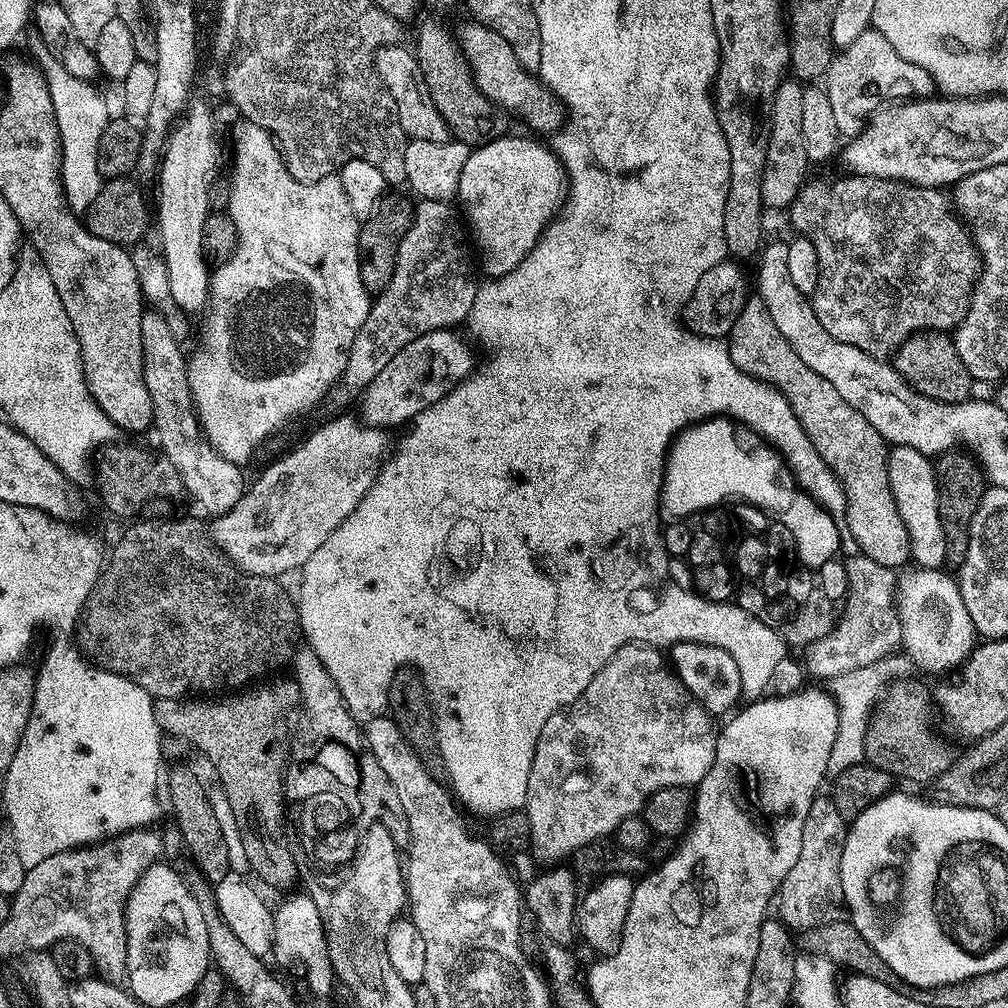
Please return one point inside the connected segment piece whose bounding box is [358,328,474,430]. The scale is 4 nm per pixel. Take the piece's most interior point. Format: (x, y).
(423, 373)

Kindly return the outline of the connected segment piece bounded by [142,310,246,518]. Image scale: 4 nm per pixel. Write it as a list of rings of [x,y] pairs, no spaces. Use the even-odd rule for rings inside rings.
[[[152,310],[144,311],[142,314],[142,362],[144,363],[146,390],[150,393],[150,402],[152,403],[152,428],[154,433],[156,432],[157,438],[160,439],[159,451],[178,470],[183,491],[189,492],[209,512],[209,517],[215,518],[224,516],[235,507],[246,491],[246,480],[244,484],[244,476],[240,473],[243,472],[241,465],[218,455],[216,449],[208,443],[204,436],[204,430],[200,426],[200,418],[196,414],[196,404],[192,401],[188,361],[189,357],[186,352],[184,356],[183,350],[180,349],[180,344],[176,341],[176,336],[172,333],[167,318],[159,316]]]

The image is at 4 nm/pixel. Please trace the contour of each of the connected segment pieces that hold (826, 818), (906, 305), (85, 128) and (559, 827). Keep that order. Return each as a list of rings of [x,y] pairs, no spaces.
[[[816,795],[814,802],[810,802],[810,814],[806,814],[806,826],[802,826],[802,850],[798,854],[798,862],[794,862],[790,874],[786,874],[780,883],[778,916],[789,929],[803,930],[829,924],[845,915],[840,867],[847,837],[848,824],[842,814],[838,814],[838,806],[834,806],[831,795]]]
[[[852,176],[848,180],[827,184],[824,180],[813,179],[805,183],[802,191],[794,198],[786,216],[792,219],[792,224],[799,235],[806,237],[818,250],[818,286],[812,291],[811,301],[814,314],[818,314],[818,322],[822,327],[834,334],[838,342],[846,342],[850,346],[858,346],[871,356],[888,358],[899,348],[900,343],[916,332],[931,330],[934,332],[948,332],[955,329],[962,322],[966,310],[972,301],[972,291],[976,289],[976,278],[982,267],[980,253],[976,251],[976,243],[972,241],[972,234],[962,223],[959,216],[950,207],[950,200],[939,188],[920,188],[916,184],[901,184],[899,180],[879,180],[873,176]]]
[[[67,74],[48,76],[48,89],[56,110],[62,147],[62,179],[64,193],[73,209],[84,210],[98,198],[102,177],[98,170],[98,142],[108,124],[108,104],[100,97],[95,83],[79,80]]]
[[[634,643],[622,646],[612,655],[610,662],[606,662],[606,666],[602,666],[602,670],[598,670],[598,674],[594,674],[590,686],[586,686],[584,693],[569,708],[555,712],[550,718],[550,722],[546,722],[546,726],[542,726],[538,746],[534,750],[534,766],[530,766],[526,805],[526,811],[530,818],[530,830],[532,831],[531,847],[537,848],[542,855],[556,860],[559,856],[568,856],[571,852],[578,851],[579,848],[581,850],[587,849],[589,846],[611,837],[623,820],[643,813],[645,804],[655,792],[663,788],[699,785],[700,779],[710,770],[716,757],[716,738],[718,735],[717,725],[712,725],[713,713],[708,712],[699,701],[693,699],[683,681],[670,667],[665,653],[663,656],[660,652],[663,651],[651,644]]]

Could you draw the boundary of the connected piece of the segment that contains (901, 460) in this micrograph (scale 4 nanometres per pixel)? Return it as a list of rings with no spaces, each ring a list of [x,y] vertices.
[[[901,444],[888,449],[888,473],[890,490],[906,522],[906,534],[910,538],[910,560],[918,568],[943,569],[946,564],[946,534],[942,534],[942,518],[938,518],[938,490],[933,461],[918,450]]]

